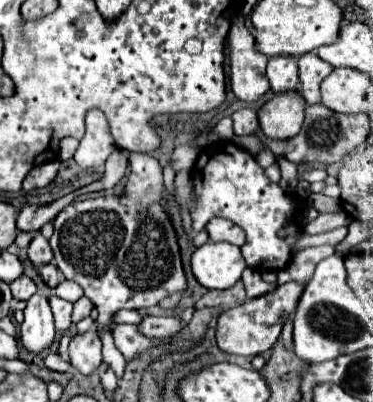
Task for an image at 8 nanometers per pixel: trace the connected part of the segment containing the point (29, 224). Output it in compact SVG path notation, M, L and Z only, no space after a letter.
M71 193L49 205L37 207L37 209L35 209L35 205L27 205L21 209L21 213L17 217L17 227L21 231L39 231L45 223L53 221L65 209L65 205L71 205L77 197L79 197L79 193Z

